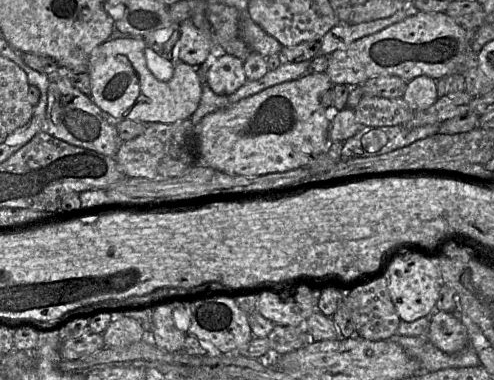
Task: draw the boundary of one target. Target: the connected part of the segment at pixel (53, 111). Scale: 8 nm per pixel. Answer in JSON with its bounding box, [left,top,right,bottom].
[45,67,122,157]

